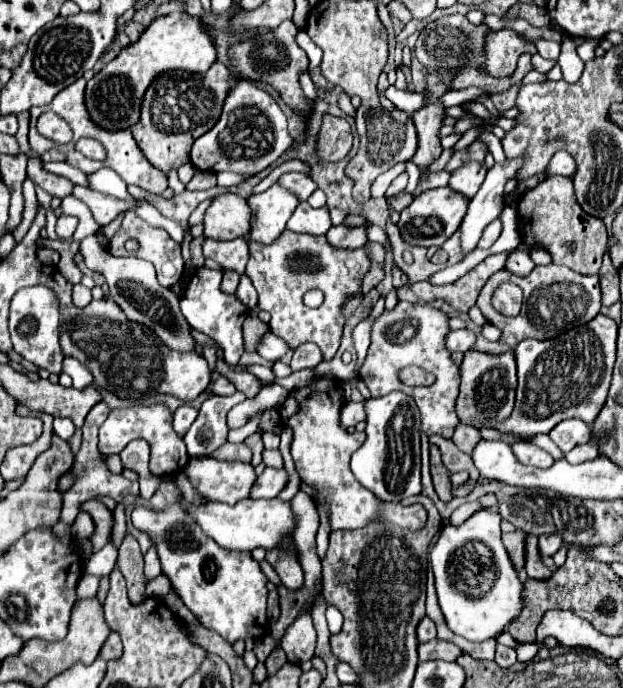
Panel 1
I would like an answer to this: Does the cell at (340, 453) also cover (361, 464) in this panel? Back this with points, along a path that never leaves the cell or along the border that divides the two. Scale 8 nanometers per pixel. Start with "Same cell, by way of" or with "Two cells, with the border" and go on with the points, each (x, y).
Two cells, with the border (365, 432), (364, 443), (351, 456), (350, 465), (352, 473), (364, 487), (373, 491), (374, 495), (377, 495), (380, 499), (400, 502)

